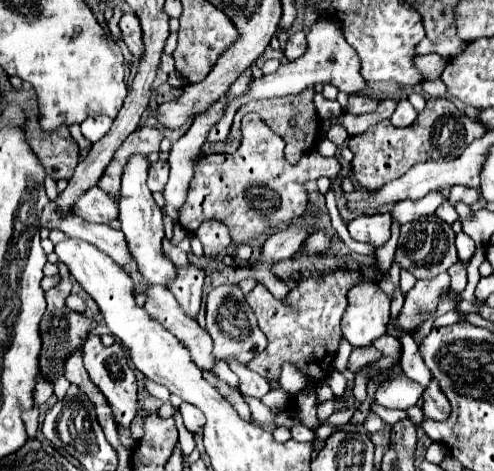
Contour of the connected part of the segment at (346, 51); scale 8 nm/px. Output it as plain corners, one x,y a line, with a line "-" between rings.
320,17
308,31
308,51
304,53
304,57
300,57
300,61
290,61
288,65
280,65
280,69
272,75
264,75
262,79
256,79
250,83
250,89
246,95
234,99
224,115
224,121
218,121
210,133
208,133
208,141
210,143
218,143
224,141
230,133
232,127
232,119
237,110
250,99
266,99
275,97
284,97
284,95
292,95
292,93
300,93
306,87
314,87
316,83
320,85
334,85
338,91
344,91
348,95
358,93
366,87
366,81
360,75
360,57
356,57
352,45
348,45
348,41
344,39
342,29
338,27
338,23
332,17

